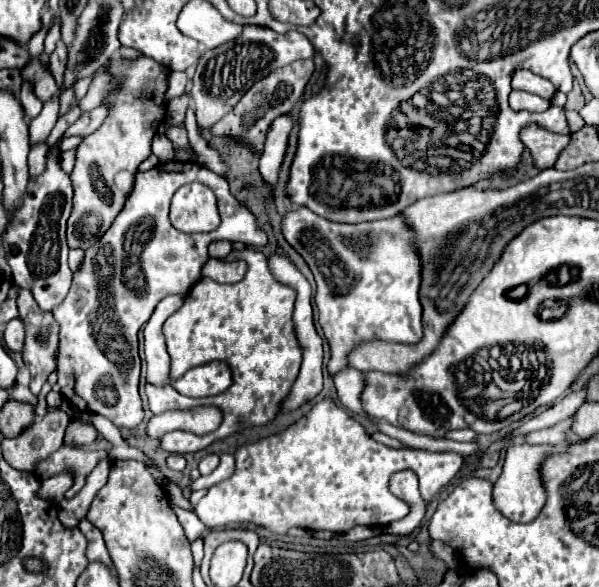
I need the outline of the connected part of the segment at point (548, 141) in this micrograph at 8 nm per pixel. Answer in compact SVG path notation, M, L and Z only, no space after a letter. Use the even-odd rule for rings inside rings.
M532 123L520 131L520 139L532 151L536 167L548 169L554 165L558 153L568 145L570 135L556 135Z

